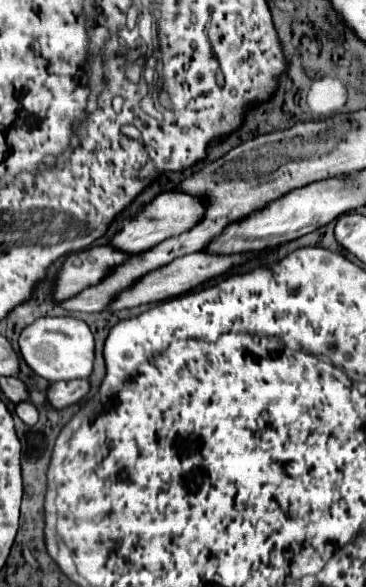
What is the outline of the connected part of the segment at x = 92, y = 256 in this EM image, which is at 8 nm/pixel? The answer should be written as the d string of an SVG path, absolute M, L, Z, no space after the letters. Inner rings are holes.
M90 246L66 256L52 290L54 300L66 300L76 296L86 286L98 284L112 266L122 264L130 254L118 252L108 246Z

